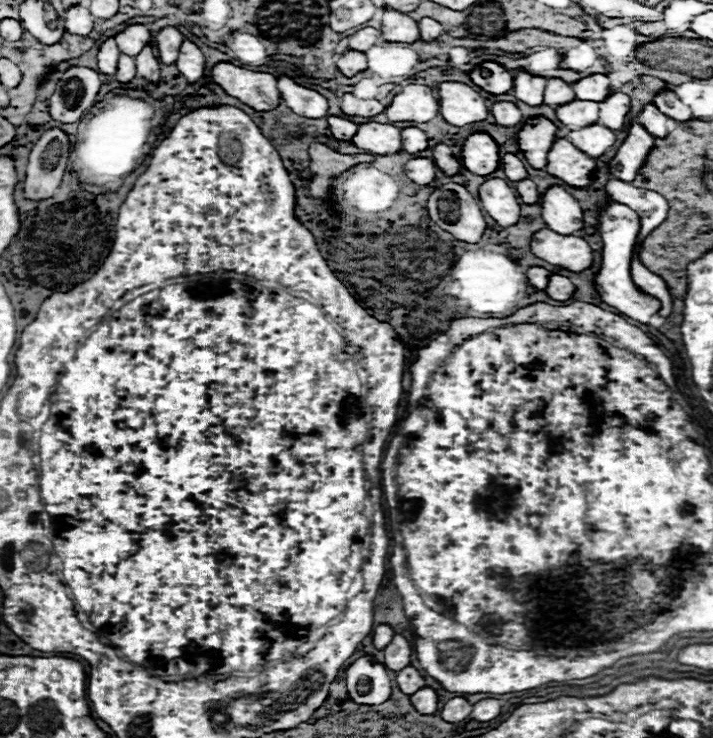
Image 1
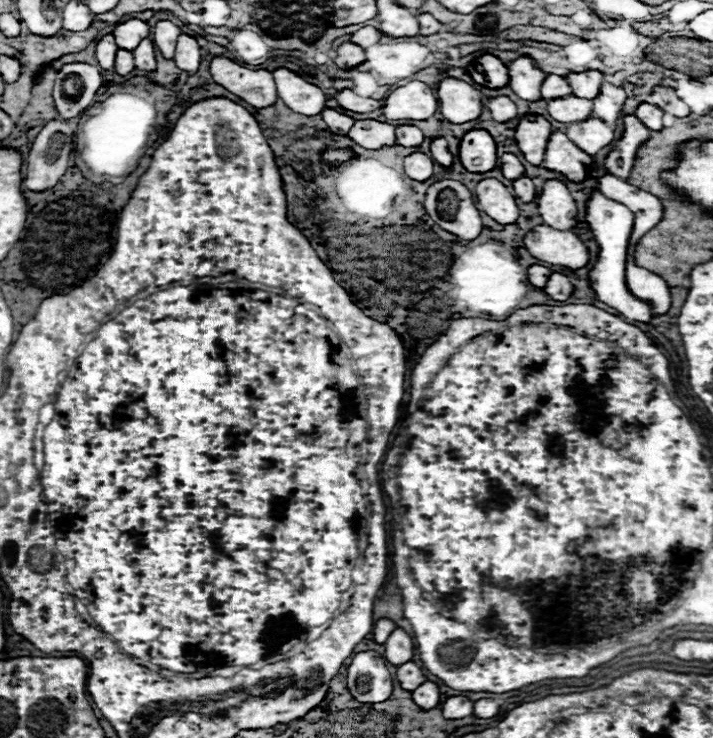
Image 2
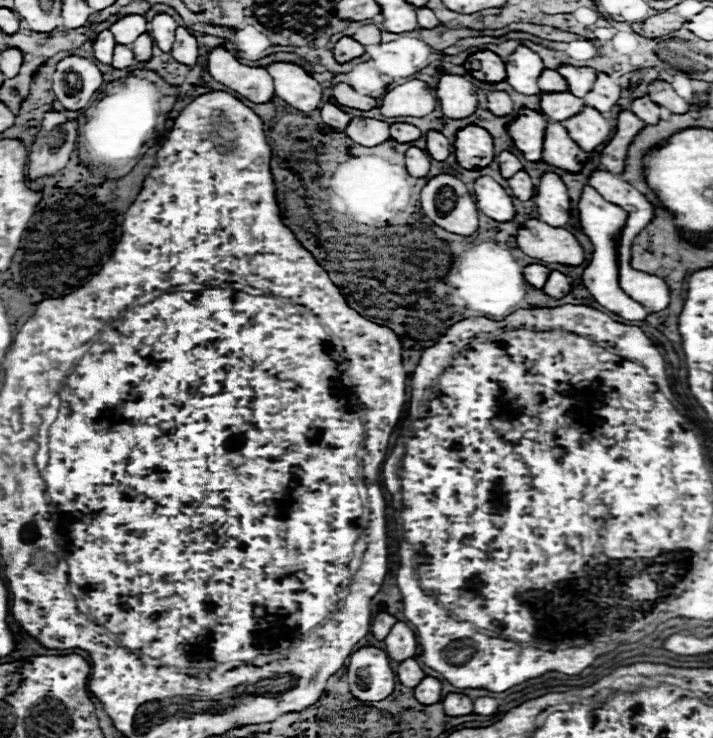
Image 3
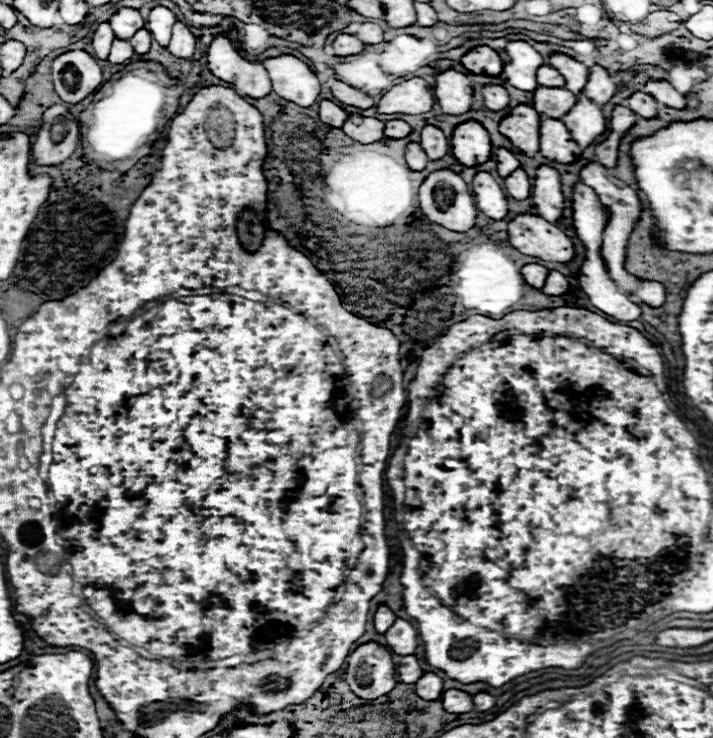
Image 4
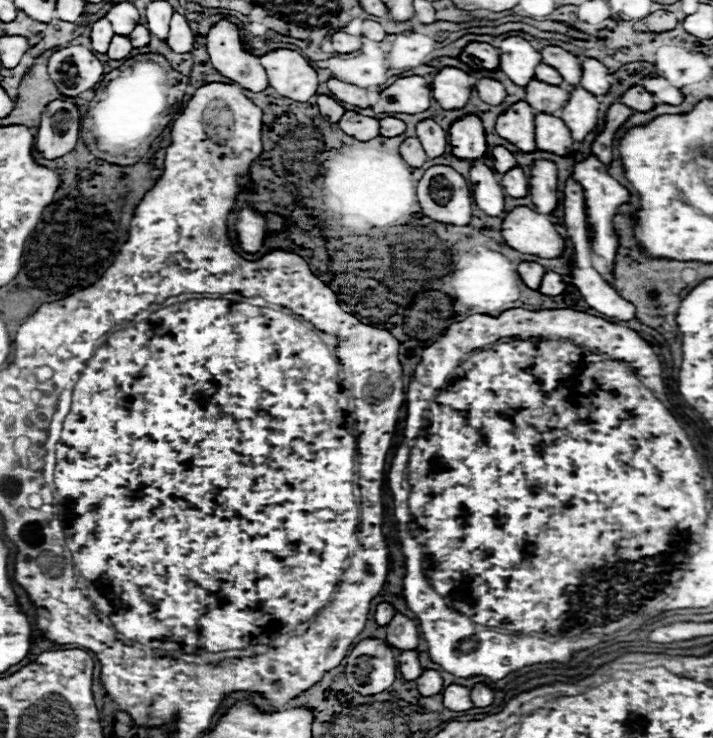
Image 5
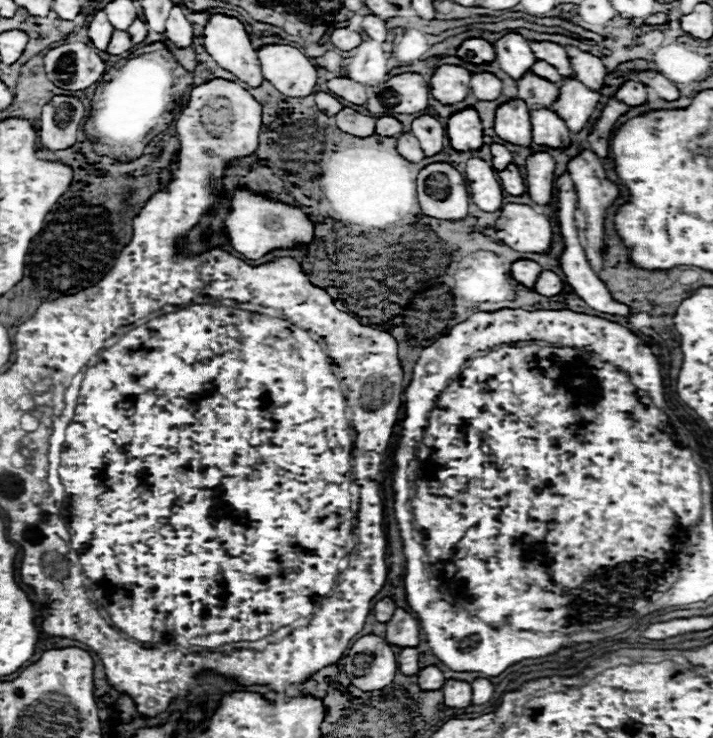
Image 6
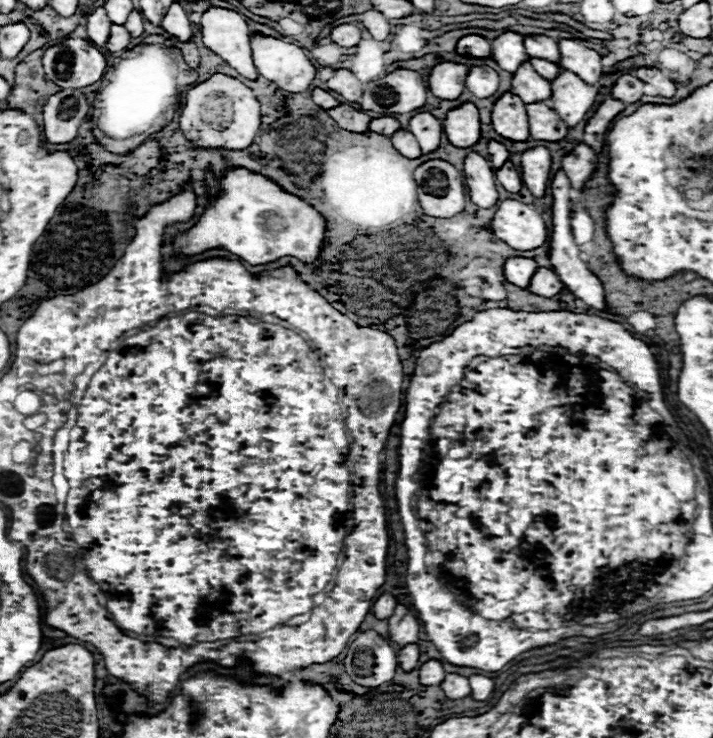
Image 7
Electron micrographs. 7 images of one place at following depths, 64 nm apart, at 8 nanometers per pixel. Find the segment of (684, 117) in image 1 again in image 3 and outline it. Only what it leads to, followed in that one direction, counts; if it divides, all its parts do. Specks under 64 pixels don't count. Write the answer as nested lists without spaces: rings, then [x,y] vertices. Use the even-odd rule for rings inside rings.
[[[656,80],[650,88],[648,88],[648,96],[652,102],[656,102],[658,106],[668,108],[672,114],[686,114],[688,112],[688,104],[672,90],[672,86],[664,80]]]

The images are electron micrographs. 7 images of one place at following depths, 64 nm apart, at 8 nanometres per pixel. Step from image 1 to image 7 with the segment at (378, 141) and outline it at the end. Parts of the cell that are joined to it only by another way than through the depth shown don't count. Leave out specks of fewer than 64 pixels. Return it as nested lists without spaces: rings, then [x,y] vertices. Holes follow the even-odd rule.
[[[340,104],[338,108],[332,108],[328,110],[328,114],[336,120],[336,124],[342,128],[342,130],[348,130],[348,132],[356,132],[356,134],[364,134],[370,130],[370,116],[366,116],[364,112],[358,112],[354,110],[352,106],[348,104]]]

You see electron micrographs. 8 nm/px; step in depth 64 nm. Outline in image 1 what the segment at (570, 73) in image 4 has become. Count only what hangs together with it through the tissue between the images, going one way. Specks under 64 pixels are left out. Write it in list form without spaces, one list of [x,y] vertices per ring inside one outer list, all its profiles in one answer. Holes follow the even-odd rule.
[[[594,74],[594,76],[582,78],[572,88],[574,88],[574,94],[578,100],[592,100],[592,102],[602,102],[616,90],[604,74]]]

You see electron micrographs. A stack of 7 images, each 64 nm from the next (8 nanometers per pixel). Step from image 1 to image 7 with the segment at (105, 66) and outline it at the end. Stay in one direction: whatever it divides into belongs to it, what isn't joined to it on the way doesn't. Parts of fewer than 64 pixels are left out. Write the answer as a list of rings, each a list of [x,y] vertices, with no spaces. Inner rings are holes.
[[[96,8],[96,10],[88,16],[88,22],[86,22],[88,38],[90,38],[96,46],[104,46],[104,44],[108,42],[108,36],[110,36],[110,26],[112,26],[112,22],[108,20],[106,10],[104,10],[104,8]]]

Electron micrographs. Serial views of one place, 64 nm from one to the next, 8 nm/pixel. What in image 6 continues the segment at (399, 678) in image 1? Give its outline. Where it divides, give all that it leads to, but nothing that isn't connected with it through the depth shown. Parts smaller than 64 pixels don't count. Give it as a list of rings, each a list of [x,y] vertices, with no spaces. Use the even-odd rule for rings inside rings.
[[[404,648],[398,654],[398,670],[404,676],[414,676],[414,674],[420,672],[420,666],[418,666],[418,650],[416,648]]]

